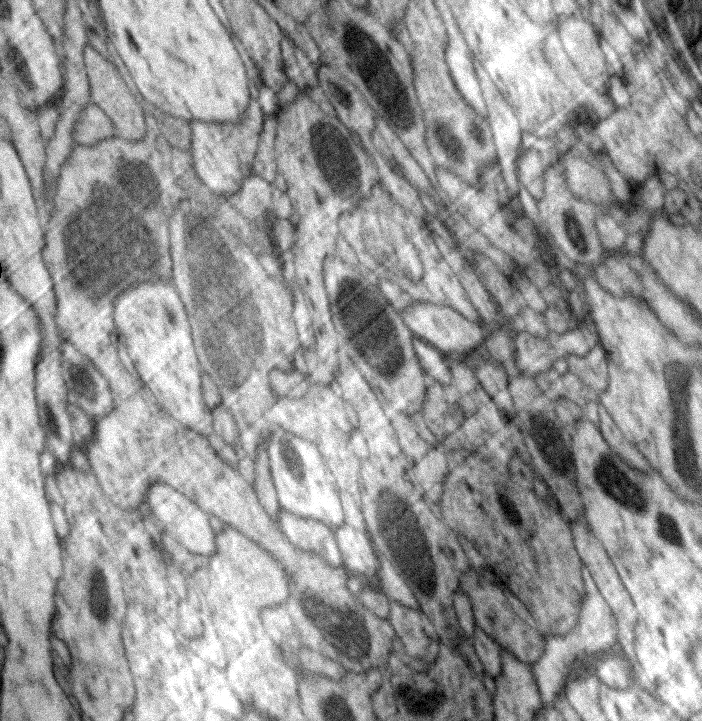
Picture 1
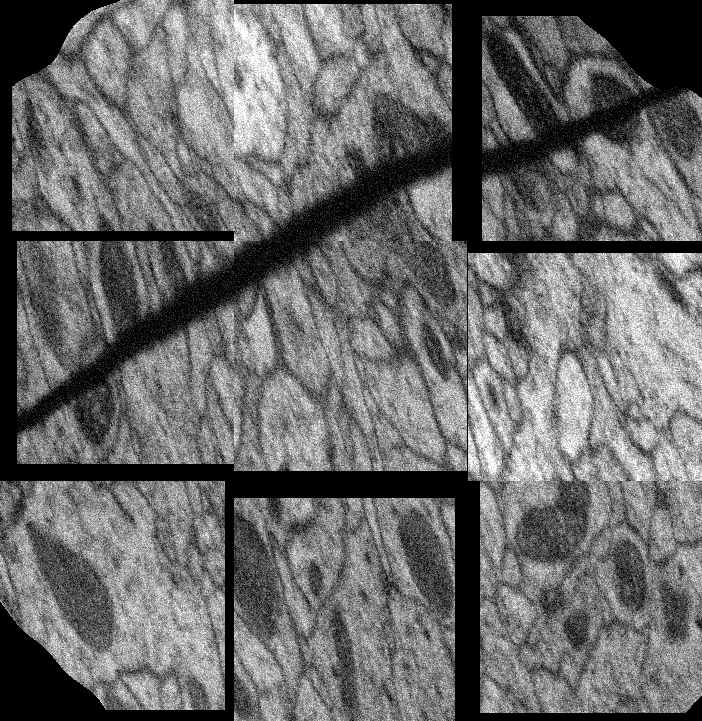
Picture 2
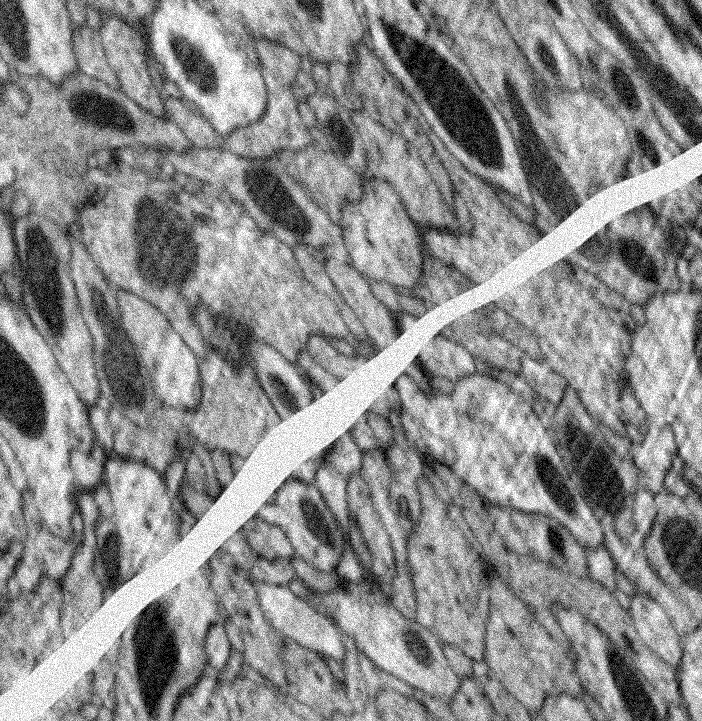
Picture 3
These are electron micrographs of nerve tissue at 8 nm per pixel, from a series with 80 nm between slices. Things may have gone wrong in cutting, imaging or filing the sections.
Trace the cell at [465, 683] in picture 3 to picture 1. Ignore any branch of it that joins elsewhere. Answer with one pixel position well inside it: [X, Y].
[424, 642]

